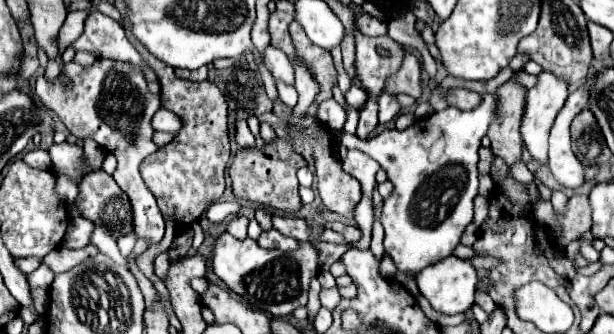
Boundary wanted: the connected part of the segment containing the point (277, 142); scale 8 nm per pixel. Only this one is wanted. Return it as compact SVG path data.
M274 139L264 143L264 147L244 147L238 149L230 167L232 191L238 201L258 203L262 207L272 207L288 213L298 213L302 207L298 195L298 179L296 171L304 167L306 161L296 153L292 139Z

